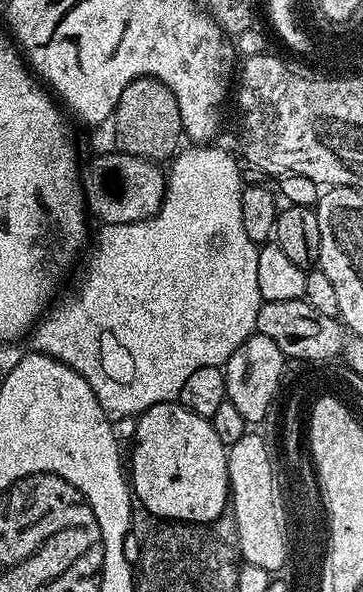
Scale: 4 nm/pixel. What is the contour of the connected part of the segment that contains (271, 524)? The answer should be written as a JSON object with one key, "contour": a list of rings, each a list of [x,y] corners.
{"contour":[[[248,433],[243,435],[239,441],[230,444],[227,449],[227,468],[229,469],[229,485],[231,493],[229,496],[229,511],[235,516],[237,525],[237,537],[239,538],[239,553],[243,563],[261,565],[261,569],[278,573],[283,566],[289,563],[289,546],[285,544],[283,537],[286,528],[283,528],[283,507],[279,504],[279,487],[275,484],[275,473],[277,467],[269,464],[267,457],[269,449],[262,434],[254,435]]]}

